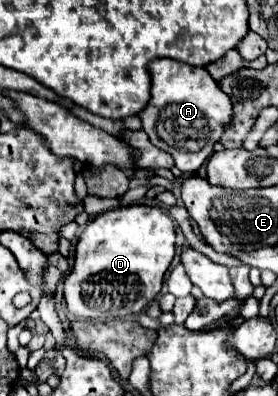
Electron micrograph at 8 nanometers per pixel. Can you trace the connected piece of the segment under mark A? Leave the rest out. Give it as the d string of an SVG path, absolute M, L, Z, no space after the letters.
M155 59L147 65L147 71L151 75L151 99L139 113L143 131L155 147L173 157L179 171L195 173L207 159L207 147L213 147L231 123L231 99L219 91L219 85L203 67Z

